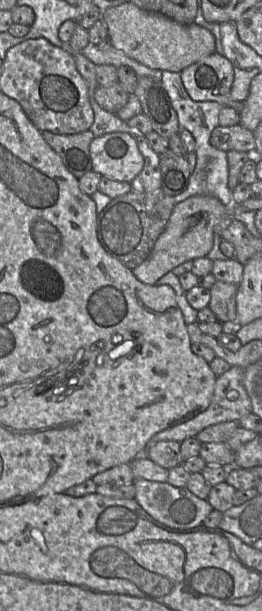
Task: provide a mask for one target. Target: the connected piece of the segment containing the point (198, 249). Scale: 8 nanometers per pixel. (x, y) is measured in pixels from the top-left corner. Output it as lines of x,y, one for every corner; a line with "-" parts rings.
208,195
192,196
177,203
150,254
132,269
133,274
143,283
155,285
157,280
180,264
200,257
208,258
214,244
214,226
224,216
230,216
232,213
219,199

